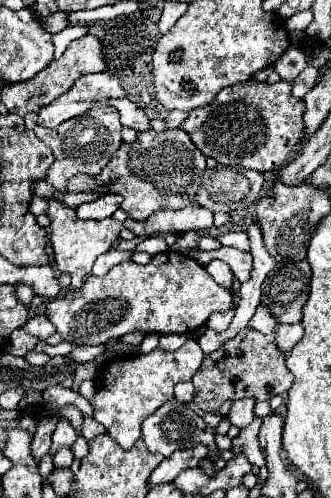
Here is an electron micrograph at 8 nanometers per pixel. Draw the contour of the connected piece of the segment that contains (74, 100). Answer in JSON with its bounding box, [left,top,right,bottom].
[39,73,127,127]

